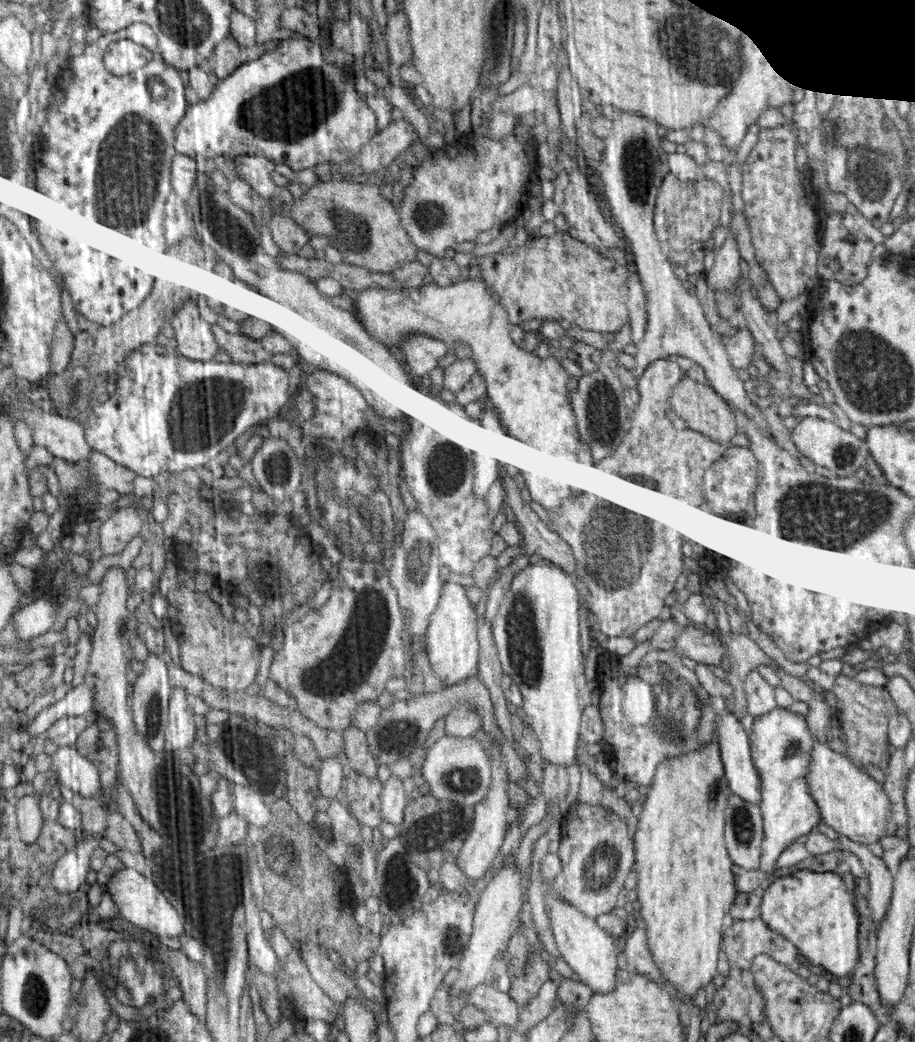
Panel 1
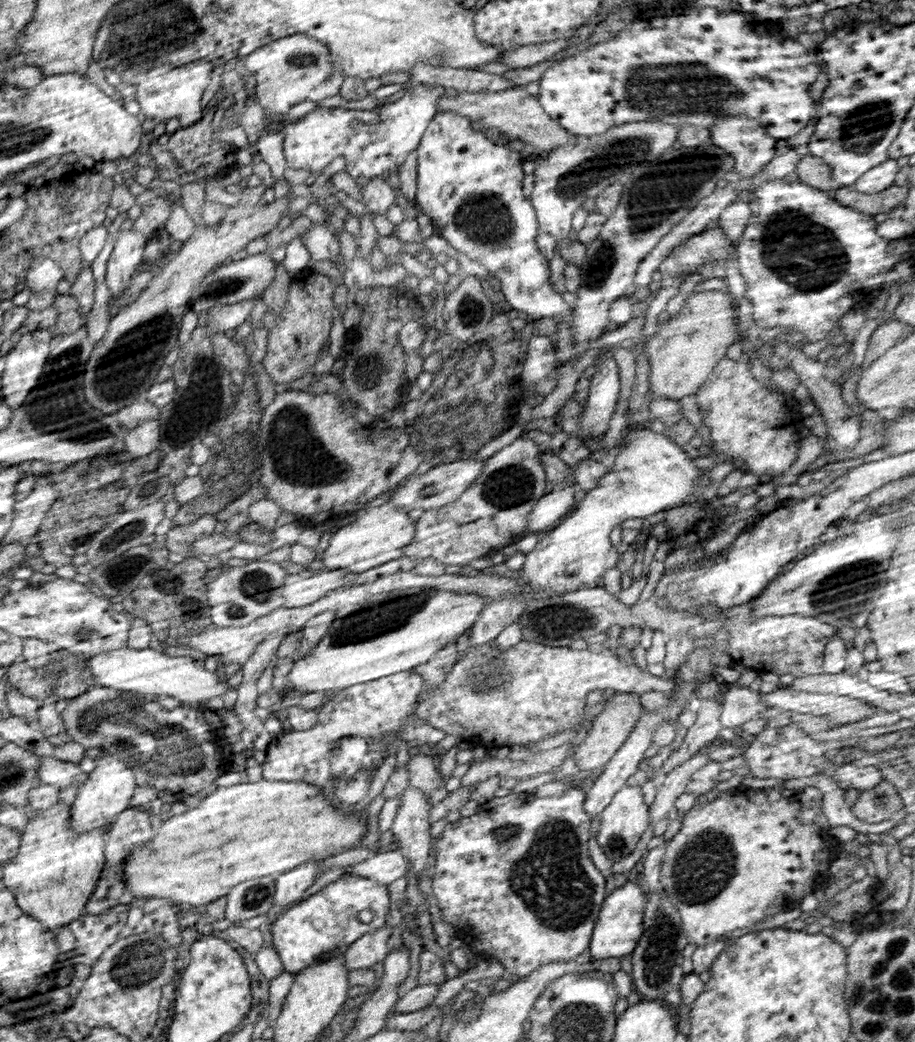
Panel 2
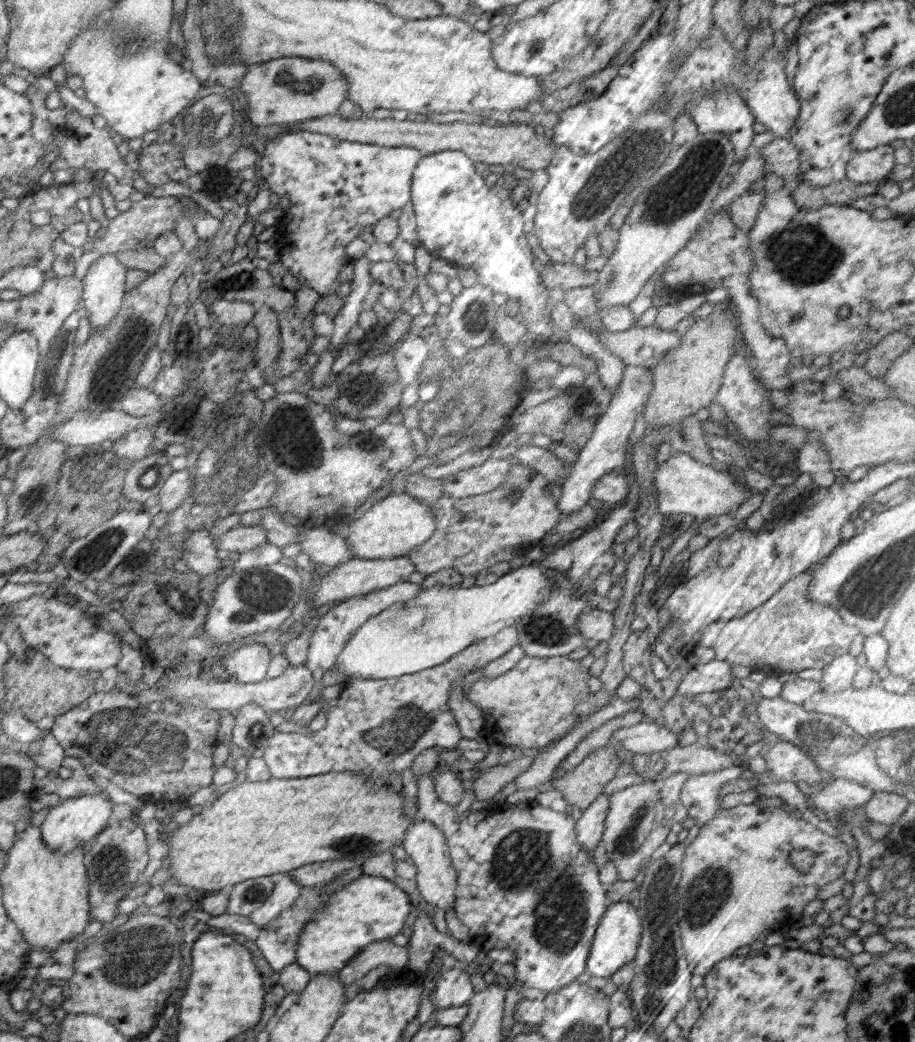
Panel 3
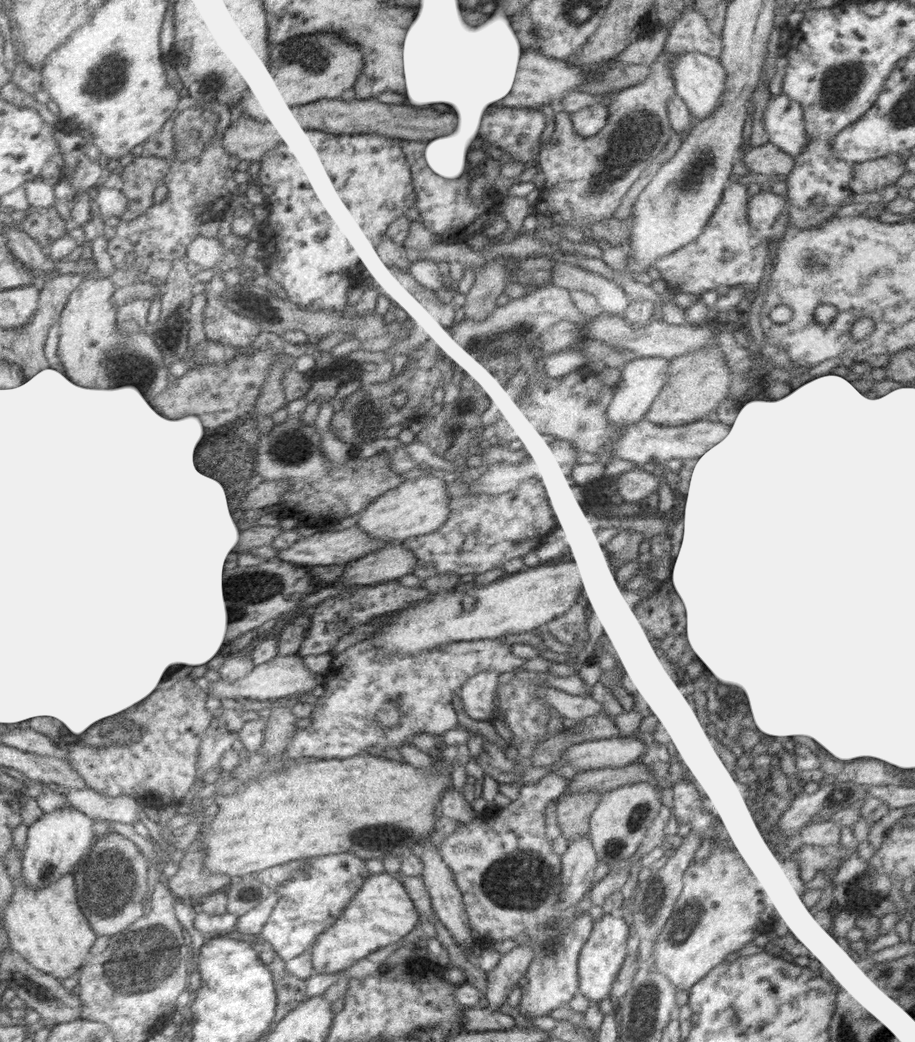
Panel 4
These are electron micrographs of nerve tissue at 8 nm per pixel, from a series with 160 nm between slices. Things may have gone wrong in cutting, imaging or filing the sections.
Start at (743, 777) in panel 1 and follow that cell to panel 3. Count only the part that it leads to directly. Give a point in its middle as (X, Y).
(285, 892)

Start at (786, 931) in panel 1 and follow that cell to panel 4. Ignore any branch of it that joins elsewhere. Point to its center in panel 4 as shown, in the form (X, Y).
(233, 1008)

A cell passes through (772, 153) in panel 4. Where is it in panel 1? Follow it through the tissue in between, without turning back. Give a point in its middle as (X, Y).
(224, 58)

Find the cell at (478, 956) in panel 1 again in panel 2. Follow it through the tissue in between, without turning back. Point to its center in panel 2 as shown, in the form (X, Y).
(147, 671)

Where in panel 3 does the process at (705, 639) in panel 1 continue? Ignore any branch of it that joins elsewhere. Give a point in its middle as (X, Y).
(437, 880)

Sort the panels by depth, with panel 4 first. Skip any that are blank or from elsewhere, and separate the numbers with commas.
4, 3, 2, 1

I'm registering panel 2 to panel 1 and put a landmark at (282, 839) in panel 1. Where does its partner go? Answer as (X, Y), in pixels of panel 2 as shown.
(123, 462)

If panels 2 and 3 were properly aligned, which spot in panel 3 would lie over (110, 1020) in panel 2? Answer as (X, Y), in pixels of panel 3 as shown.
(101, 1014)

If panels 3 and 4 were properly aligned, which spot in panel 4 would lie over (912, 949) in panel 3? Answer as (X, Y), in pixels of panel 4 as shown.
(910, 943)

